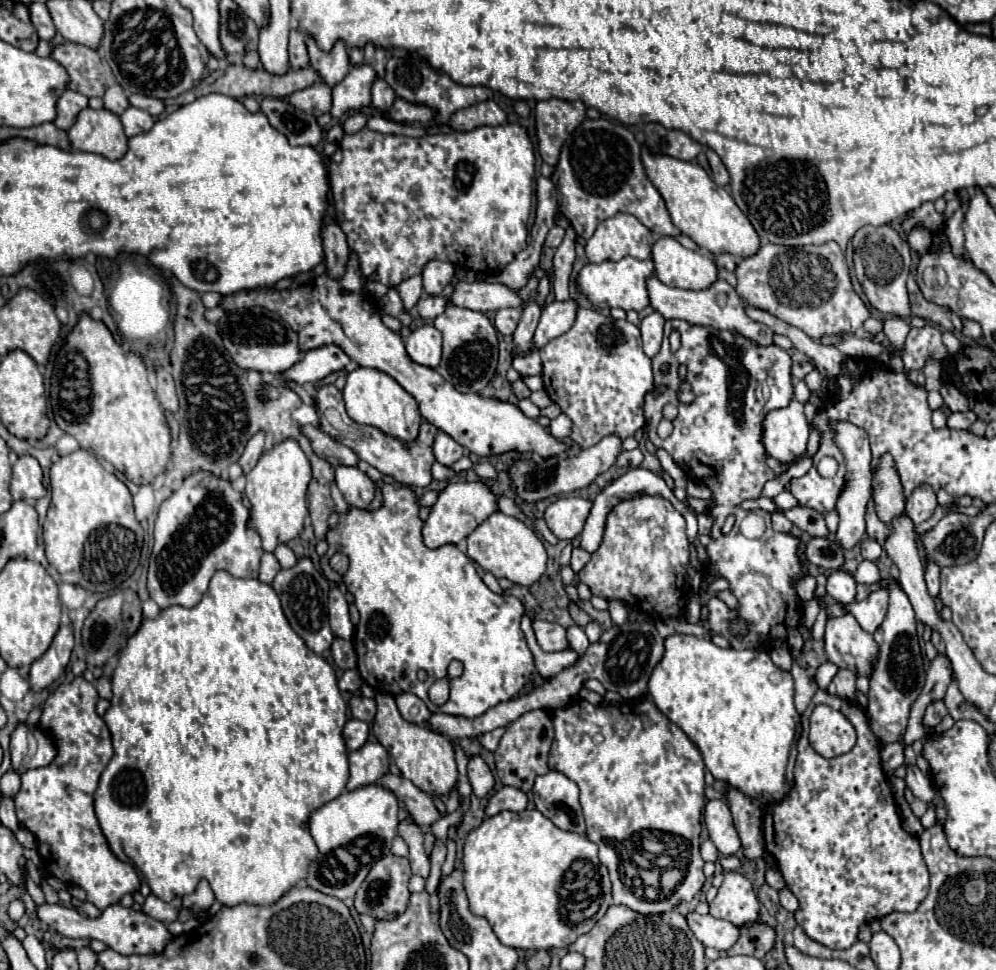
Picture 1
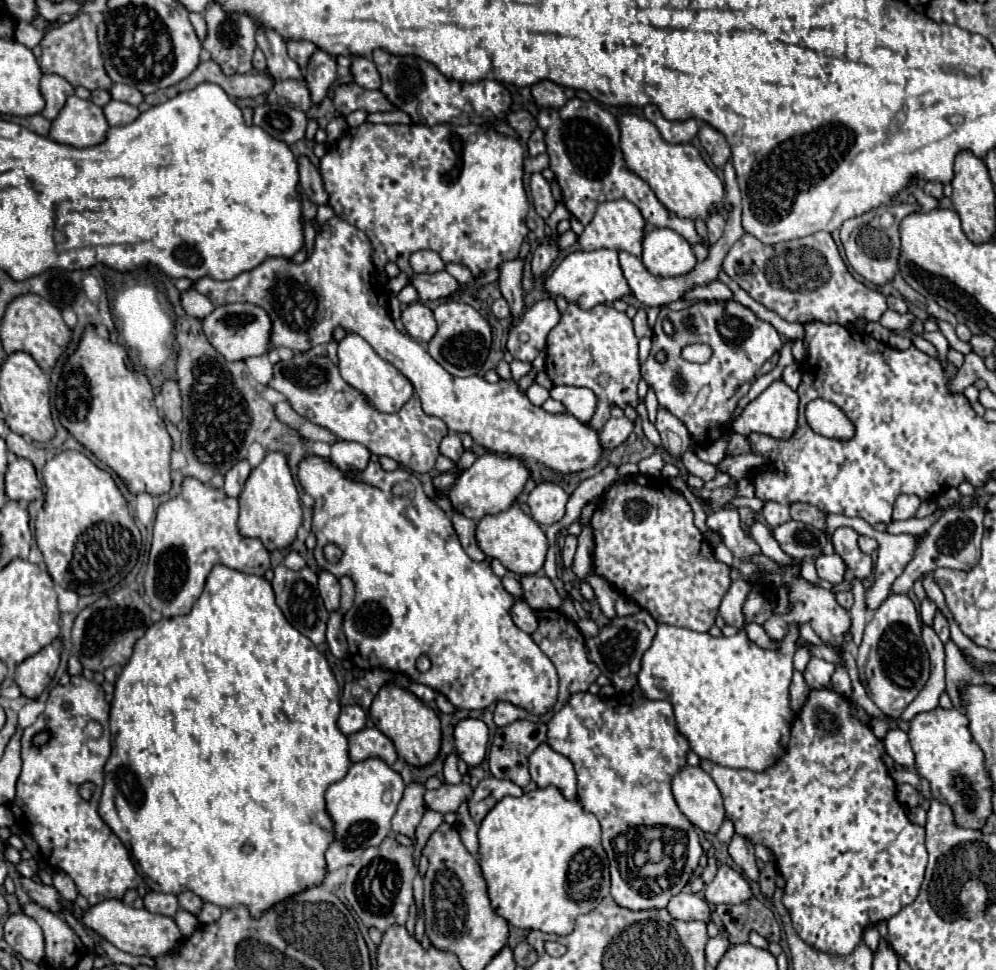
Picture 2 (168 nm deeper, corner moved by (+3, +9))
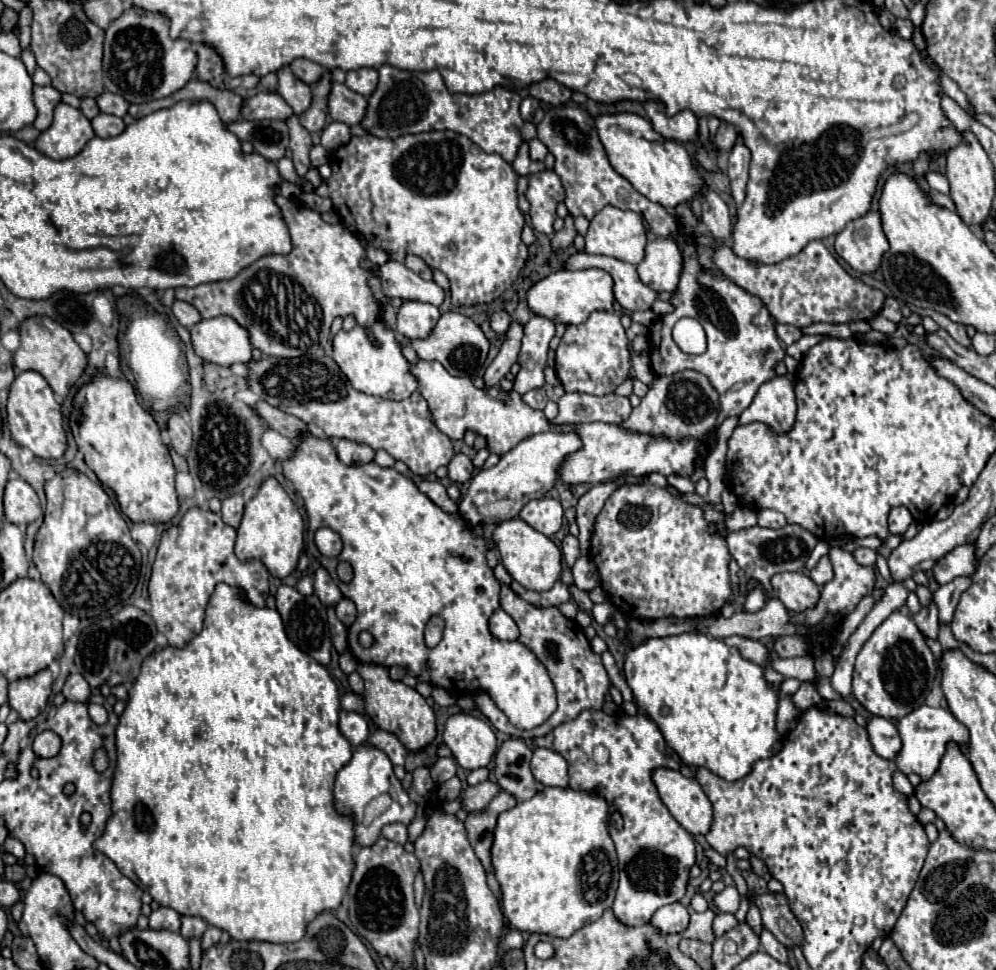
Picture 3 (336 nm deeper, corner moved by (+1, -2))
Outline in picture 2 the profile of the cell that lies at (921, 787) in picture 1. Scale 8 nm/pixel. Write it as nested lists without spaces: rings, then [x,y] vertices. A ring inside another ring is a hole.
[[[900,728],[888,730],[888,734],[884,738],[884,746],[896,764],[902,764],[904,768],[912,768],[912,764],[916,764],[912,746],[908,742],[908,734],[902,732]]]

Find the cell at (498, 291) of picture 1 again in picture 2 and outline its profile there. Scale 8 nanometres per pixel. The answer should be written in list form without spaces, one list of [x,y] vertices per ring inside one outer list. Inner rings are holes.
[[[446,270],[436,274],[416,274],[412,278],[412,286],[418,290],[422,302],[436,302],[438,298],[450,298],[462,292],[460,282]]]

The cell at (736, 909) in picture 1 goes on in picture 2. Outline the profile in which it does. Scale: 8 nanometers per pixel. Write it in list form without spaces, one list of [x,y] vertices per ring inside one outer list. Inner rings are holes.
[[[722,864],[718,868],[716,878],[712,884],[706,886],[706,902],[718,906],[718,904],[742,904],[752,898],[752,890],[748,880],[738,872],[736,868]]]

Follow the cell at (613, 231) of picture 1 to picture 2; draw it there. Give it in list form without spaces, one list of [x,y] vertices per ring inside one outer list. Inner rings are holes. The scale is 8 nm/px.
[[[610,200],[602,202],[592,218],[592,222],[584,228],[582,236],[578,238],[582,250],[598,250],[598,248],[614,248],[614,250],[624,250],[634,256],[642,256],[642,240],[644,240],[644,218],[640,210],[628,202],[628,200]]]

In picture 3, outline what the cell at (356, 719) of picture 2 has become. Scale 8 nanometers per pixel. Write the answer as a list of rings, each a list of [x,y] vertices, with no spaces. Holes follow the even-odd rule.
[[[340,711],[340,731],[354,747],[362,745],[370,735],[366,717],[356,711]]]

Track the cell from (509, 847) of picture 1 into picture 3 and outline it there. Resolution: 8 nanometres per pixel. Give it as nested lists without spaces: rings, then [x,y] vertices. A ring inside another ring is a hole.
[[[544,787],[532,799],[520,801],[514,809],[504,811],[498,817],[492,845],[492,865],[502,887],[504,915],[518,931],[570,937],[586,923],[598,919],[604,909],[612,905],[618,889],[618,855],[608,831],[612,813],[618,811],[610,811],[608,801],[600,793],[594,795],[592,791],[574,791],[570,787]]]

